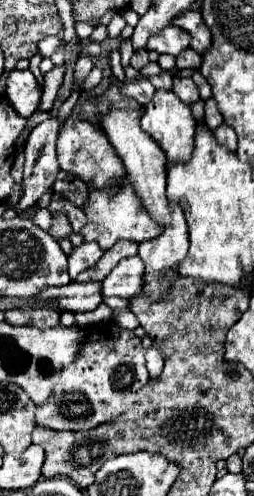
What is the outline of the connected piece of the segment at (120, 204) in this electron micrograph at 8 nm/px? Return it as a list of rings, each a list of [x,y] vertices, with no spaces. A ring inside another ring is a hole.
[[[125,182],[123,188],[117,190],[115,196],[109,196],[105,190],[95,190],[91,188],[91,196],[85,204],[85,214],[89,222],[83,226],[81,234],[87,242],[95,240],[103,250],[109,250],[117,240],[133,240],[133,242],[143,242],[159,236],[159,226],[149,218],[149,214],[143,210],[139,198],[135,196],[133,188],[129,182]]]

